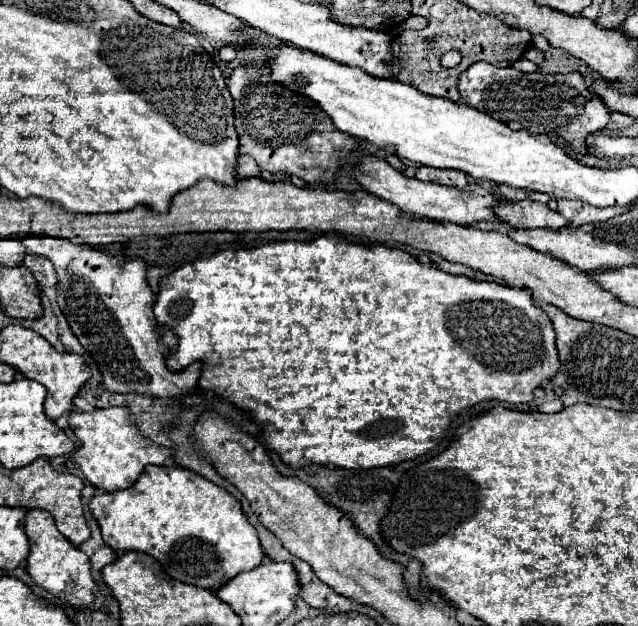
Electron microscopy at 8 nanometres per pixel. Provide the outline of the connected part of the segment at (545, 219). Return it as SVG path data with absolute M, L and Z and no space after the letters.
M502 201L496 207L496 217L502 223L508 223L518 229L534 229L534 227L560 229L568 225L568 221L558 211L550 211L548 205L536 201L520 201L520 203Z

